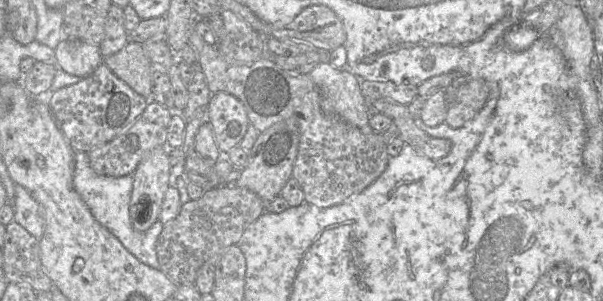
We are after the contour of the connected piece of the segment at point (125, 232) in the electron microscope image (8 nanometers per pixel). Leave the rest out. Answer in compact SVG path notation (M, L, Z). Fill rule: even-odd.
M76 151L73 186L98 223L108 229L139 261L152 268L160 268L156 253L156 243L165 224L157 220L145 232L138 232L132 227L129 216L129 203L133 189L133 175L122 177L100 176L91 168L88 153Z

